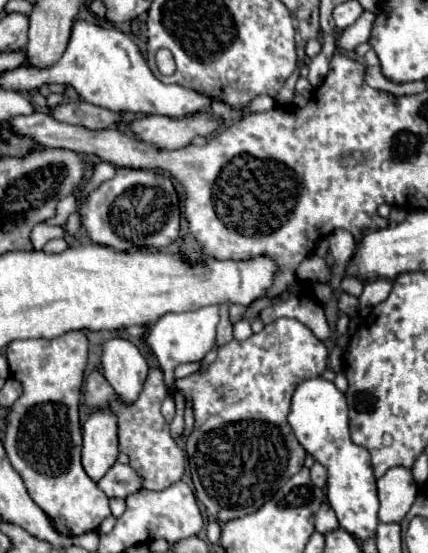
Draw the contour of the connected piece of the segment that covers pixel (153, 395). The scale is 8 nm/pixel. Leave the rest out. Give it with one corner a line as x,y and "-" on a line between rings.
94,370
86,378
86,404
90,408
104,408
112,410
118,416
118,438
120,438
120,452
124,452
130,458
130,466
138,472
142,478
144,488
148,490
164,490
176,482
182,480
185,474
186,457
184,450
176,444
176,440
170,436
170,428
160,414
160,406
164,398
168,396
162,370
150,370
144,390
140,398
134,402
134,406
124,406
120,400
116,400
116,394
112,392
112,386
104,380
100,370

